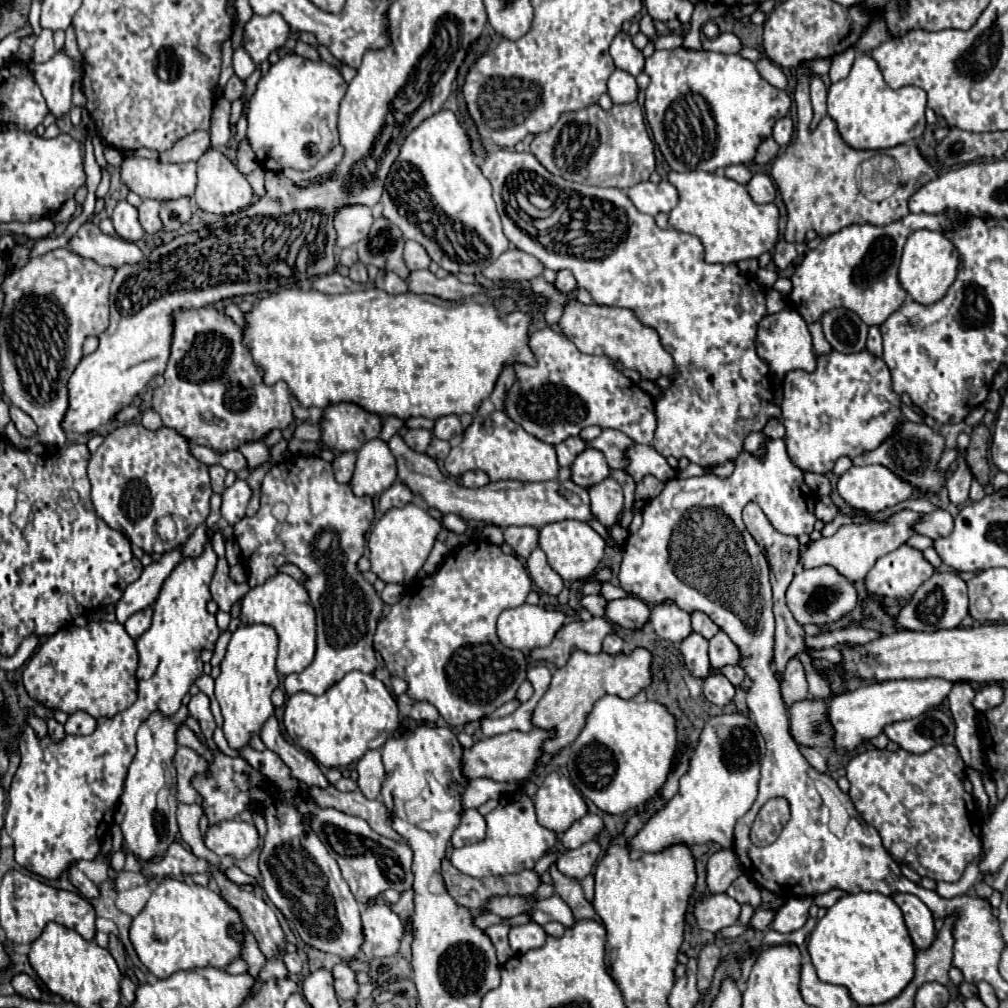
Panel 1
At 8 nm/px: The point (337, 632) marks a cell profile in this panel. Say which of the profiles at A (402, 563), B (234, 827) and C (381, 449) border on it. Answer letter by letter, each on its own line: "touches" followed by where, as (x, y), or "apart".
A: touches (367, 533)
B: apart
C: touches (359, 495)

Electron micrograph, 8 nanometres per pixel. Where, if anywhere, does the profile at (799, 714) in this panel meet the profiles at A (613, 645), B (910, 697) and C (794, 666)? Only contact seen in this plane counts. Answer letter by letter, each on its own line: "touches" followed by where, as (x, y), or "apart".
A: apart
B: touches (830, 725)
C: touches (798, 701)

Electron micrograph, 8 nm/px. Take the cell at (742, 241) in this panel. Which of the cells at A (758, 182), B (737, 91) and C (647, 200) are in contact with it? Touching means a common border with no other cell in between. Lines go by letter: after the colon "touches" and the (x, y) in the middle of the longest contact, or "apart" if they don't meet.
A: touches (755, 201)
B: touches (692, 171)
C: touches (677, 192)

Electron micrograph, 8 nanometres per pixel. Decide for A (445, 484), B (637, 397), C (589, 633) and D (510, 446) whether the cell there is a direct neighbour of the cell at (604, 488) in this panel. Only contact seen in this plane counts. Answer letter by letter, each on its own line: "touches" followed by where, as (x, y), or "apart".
A: touches (589, 505)
B: apart
C: apart
D: apart

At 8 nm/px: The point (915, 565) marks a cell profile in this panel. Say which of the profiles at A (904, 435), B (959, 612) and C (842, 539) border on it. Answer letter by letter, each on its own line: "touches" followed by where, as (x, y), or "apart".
A: apart
B: touches (922, 583)
C: touches (879, 557)

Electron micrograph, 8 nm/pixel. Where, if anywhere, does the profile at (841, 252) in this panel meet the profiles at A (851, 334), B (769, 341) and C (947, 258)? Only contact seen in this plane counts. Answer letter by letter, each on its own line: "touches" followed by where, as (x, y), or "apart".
A: touches (846, 309)
B: touches (799, 313)
C: touches (901, 256)

